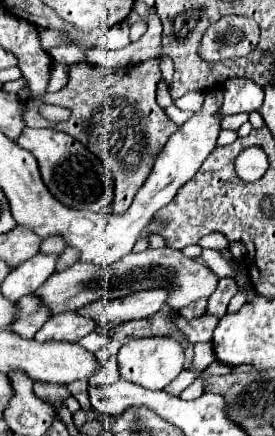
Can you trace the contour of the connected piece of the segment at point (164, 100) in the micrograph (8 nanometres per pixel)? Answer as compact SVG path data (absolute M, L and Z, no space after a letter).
M160 81L160 85L158 85L158 105L160 105L162 109L166 109L166 107L170 107L172 103L174 103L174 99L170 97L168 85L166 85L164 81Z

